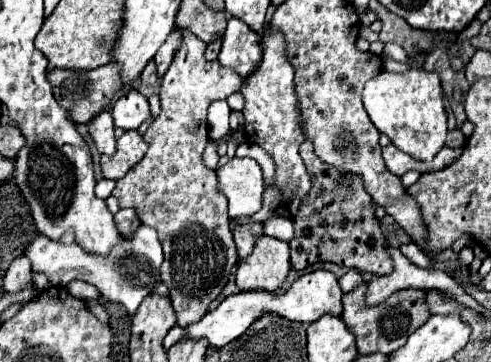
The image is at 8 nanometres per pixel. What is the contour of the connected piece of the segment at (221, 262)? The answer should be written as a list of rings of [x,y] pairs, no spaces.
[[[181,30],[181,46],[175,52],[175,62],[171,62],[167,74],[161,80],[161,114],[153,120],[153,124],[145,132],[145,142],[149,142],[149,150],[143,160],[133,166],[125,178],[117,182],[113,196],[117,198],[121,208],[135,208],[139,220],[159,232],[159,240],[165,252],[165,260],[161,266],[161,280],[169,288],[169,298],[177,312],[177,324],[181,328],[199,322],[207,312],[209,304],[215,302],[225,288],[231,268],[239,262],[237,246],[233,242],[233,234],[229,230],[229,216],[227,216],[227,198],[217,188],[217,174],[209,170],[201,162],[201,154],[209,142],[209,126],[207,126],[207,108],[211,102],[227,98],[239,92],[243,78],[231,68],[219,64],[219,60],[209,62],[205,60],[205,42],[199,40],[193,32]]]

